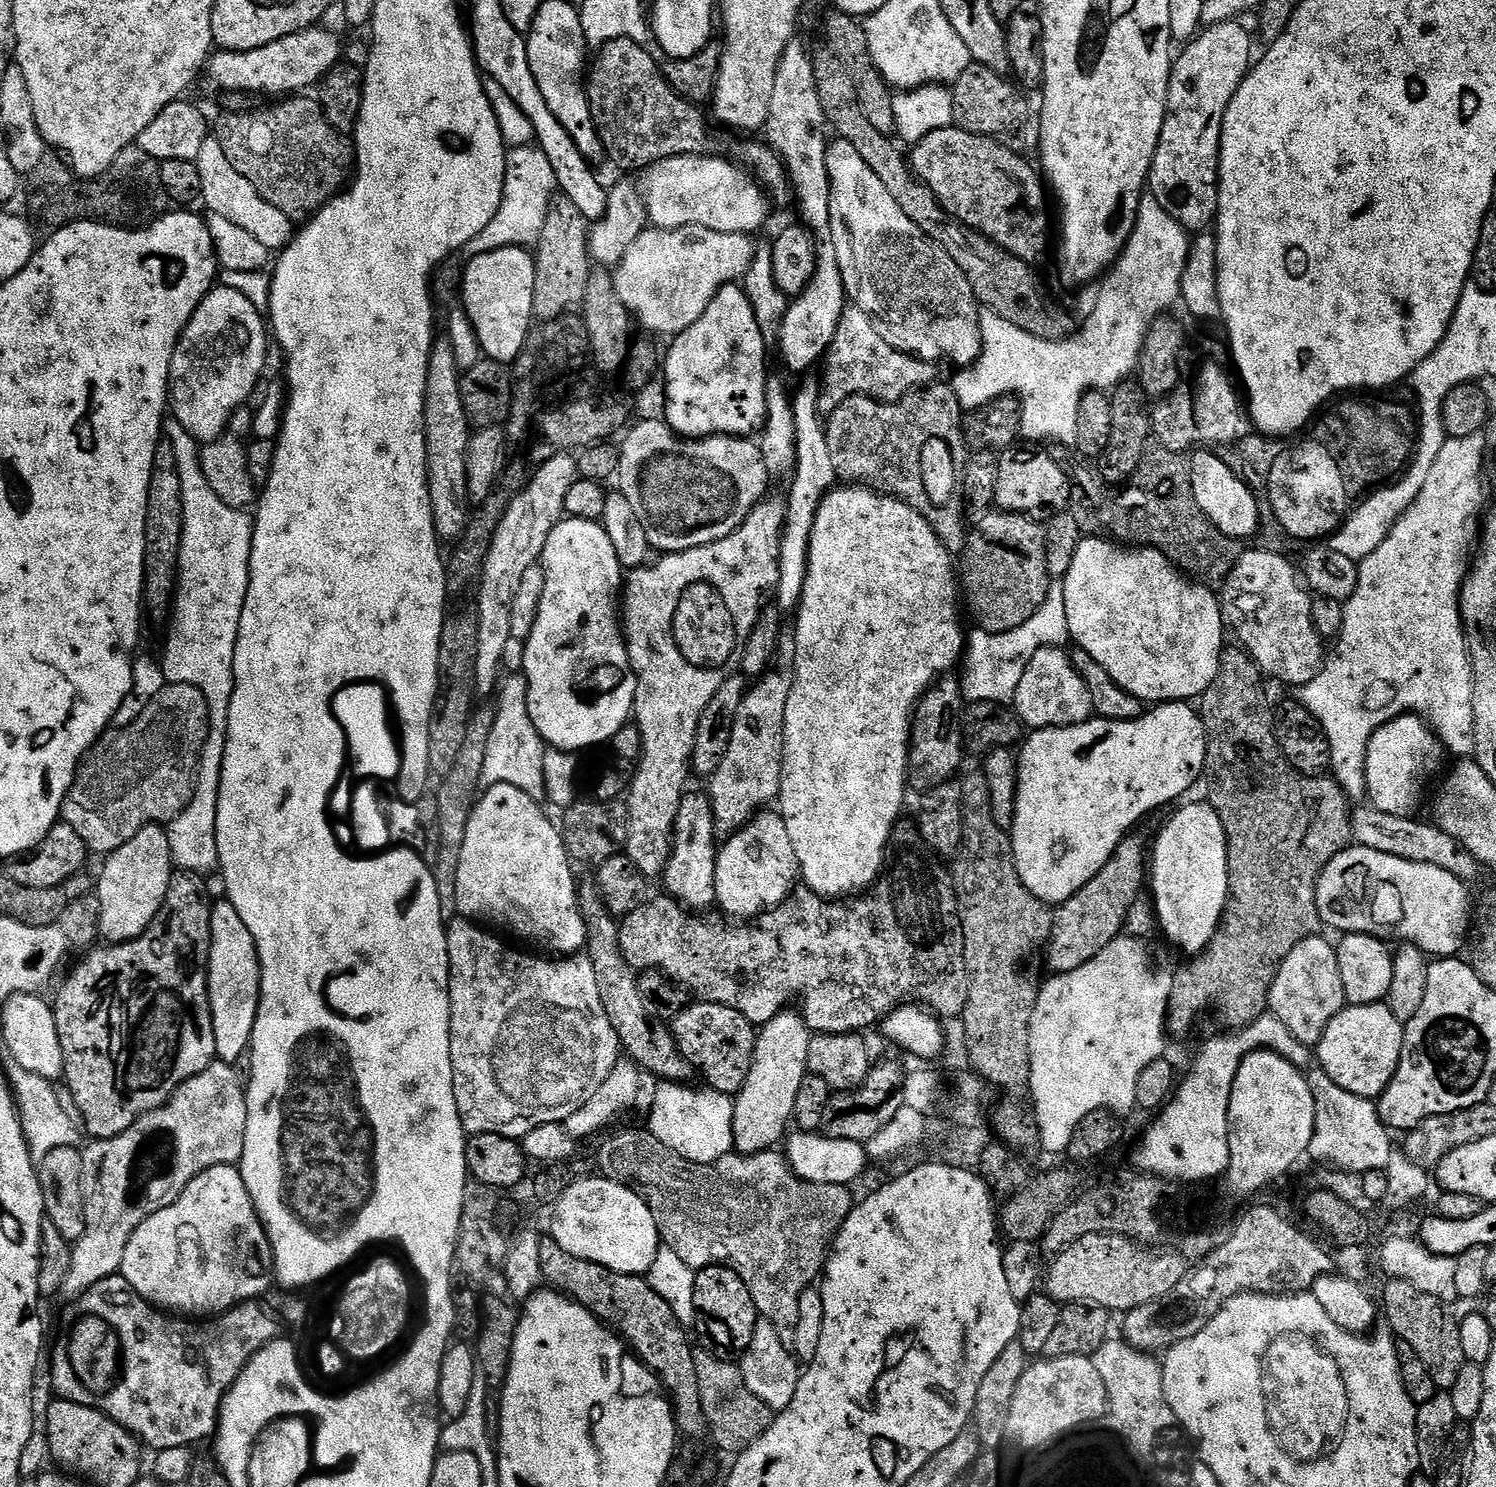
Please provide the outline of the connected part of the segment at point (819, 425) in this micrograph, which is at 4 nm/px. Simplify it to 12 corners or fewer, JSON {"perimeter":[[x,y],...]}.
{"perimeter":[[821,379],[794,402],[796,465],[775,587],[799,605],[817,506],[837,481],[818,410]]}

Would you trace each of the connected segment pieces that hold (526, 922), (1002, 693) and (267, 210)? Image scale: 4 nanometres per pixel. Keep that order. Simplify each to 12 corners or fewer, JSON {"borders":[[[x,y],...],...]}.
{"borders":[[[537,797],[475,801],[457,913],[560,958],[587,945],[574,864]],[[1063,583],[1022,626],[967,633],[963,695],[1011,701],[1029,658],[1069,643]],[[215,138],[204,141],[200,196],[269,250],[293,221],[242,178]]]}

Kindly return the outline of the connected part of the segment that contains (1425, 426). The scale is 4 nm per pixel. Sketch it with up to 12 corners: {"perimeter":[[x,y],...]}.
{"perimeter":[[1445,335],[1413,372],[1420,400],[1411,464],[1375,489],[1330,540],[1357,562],[1389,536],[1450,439],[1444,404],[1472,374]]}

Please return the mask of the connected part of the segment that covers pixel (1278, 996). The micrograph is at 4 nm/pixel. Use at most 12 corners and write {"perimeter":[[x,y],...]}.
{"perimeter":[[1333,941],[1298,942],[1268,1008],[1300,1044],[1320,1043],[1320,980],[1342,980]]}

